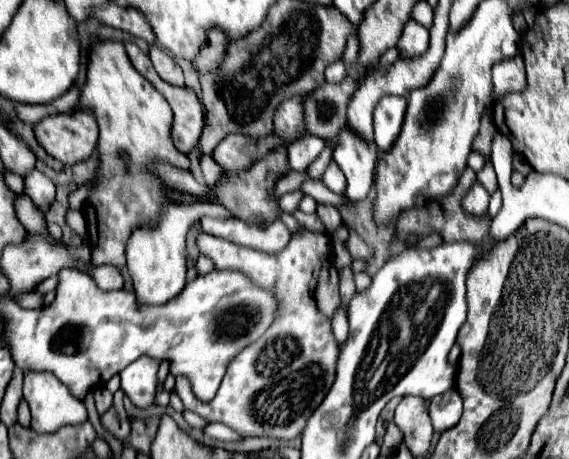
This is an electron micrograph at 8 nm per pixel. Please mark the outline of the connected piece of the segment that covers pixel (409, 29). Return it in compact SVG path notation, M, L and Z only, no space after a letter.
M408 19L402 31L402 37L398 41L398 49L400 49L400 55L404 57L422 55L428 49L428 29L416 23L414 19Z

